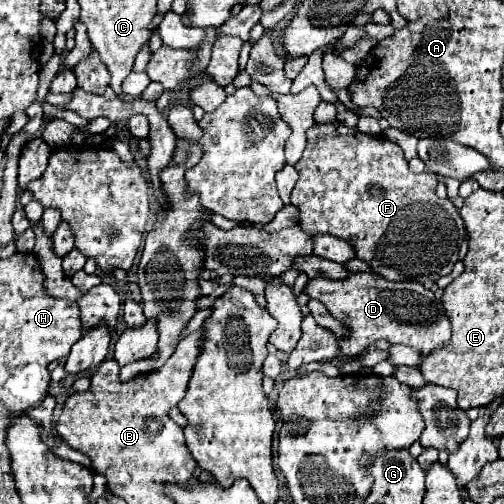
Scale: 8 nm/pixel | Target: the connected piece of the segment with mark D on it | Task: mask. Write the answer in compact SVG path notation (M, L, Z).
M351 273L345 281L331 281L323 277L309 279L303 291L307 291L309 299L321 301L335 319L349 327L351 337L337 341L341 355L359 355L379 339L411 345L429 355L435 347L445 345L451 339L451 323L445 317L441 301L437 301L433 291L425 289L425 285L417 281L393 283L377 273Z

